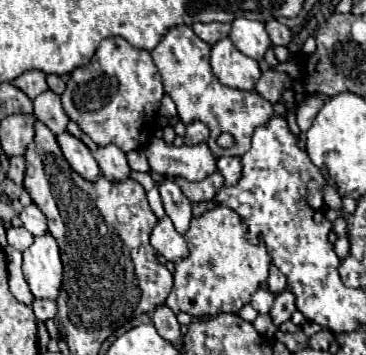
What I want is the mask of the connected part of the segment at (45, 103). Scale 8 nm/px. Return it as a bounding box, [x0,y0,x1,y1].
[33,91,69,135]

